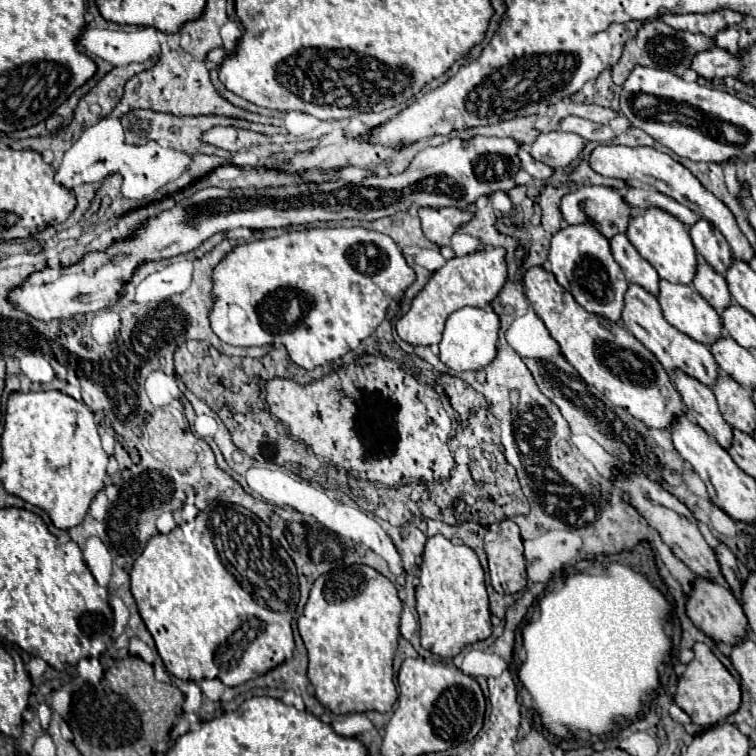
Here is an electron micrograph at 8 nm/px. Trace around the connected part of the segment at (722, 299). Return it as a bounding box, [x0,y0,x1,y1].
[693,260,731,312]

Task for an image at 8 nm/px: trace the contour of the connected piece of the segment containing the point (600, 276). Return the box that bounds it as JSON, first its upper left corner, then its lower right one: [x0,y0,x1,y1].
[549,224,629,324]

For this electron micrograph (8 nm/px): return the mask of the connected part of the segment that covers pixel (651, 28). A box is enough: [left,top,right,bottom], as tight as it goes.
[611,20,715,86]

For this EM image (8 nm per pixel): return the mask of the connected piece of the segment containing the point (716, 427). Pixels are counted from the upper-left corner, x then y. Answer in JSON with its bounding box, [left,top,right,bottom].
[673,372,733,450]

